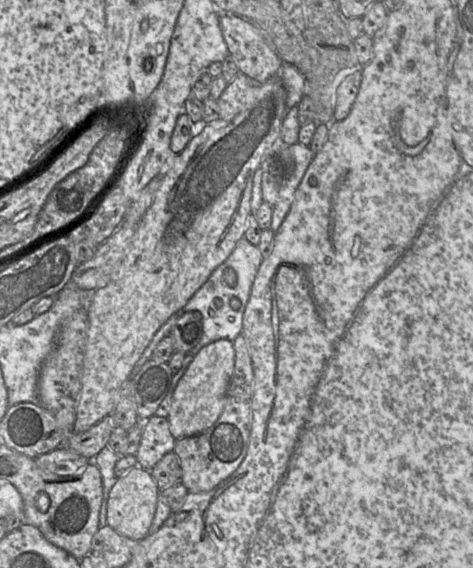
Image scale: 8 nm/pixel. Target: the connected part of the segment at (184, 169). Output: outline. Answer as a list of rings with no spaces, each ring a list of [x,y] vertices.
[[[278,77],[269,79],[264,83],[253,84],[252,104],[248,108],[238,113],[231,120],[219,118],[218,120],[206,124],[198,135],[193,136],[190,139],[189,143],[179,154],[172,153],[167,166],[161,173],[161,184],[154,195],[152,204],[137,225],[134,237],[125,256],[121,260],[120,265],[115,269],[111,278],[91,294],[91,301],[89,302],[87,312],[88,331],[81,376],[81,392],[73,428],[74,433],[83,433],[100,422],[104,417],[113,414],[125,381],[144,350],[151,342],[155,333],[175,312],[182,309],[187,304],[196,291],[207,281],[211,273],[229,257],[238,241],[244,237],[247,223],[251,215],[250,202],[254,174],[261,166],[263,158],[270,154],[274,154],[276,146],[284,143],[280,137],[280,129],[288,111],[286,97],[286,89]]]

